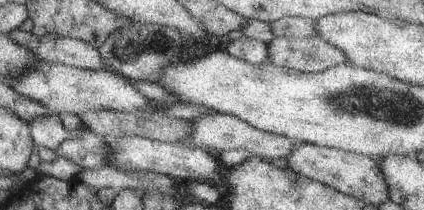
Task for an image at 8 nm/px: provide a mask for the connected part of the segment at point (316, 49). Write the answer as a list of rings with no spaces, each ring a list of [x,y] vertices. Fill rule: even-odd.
[[[318,34],[304,38],[275,36],[268,43],[268,55],[270,63],[304,73],[323,72],[348,62],[338,47],[326,43]]]

